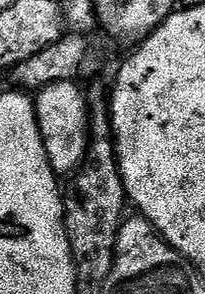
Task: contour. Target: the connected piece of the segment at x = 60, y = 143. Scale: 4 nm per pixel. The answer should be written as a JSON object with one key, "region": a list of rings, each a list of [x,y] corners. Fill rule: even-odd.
{"region":[[[74,80],[57,82],[40,88],[34,97],[35,113],[45,142],[45,154],[56,174],[78,173],[87,159],[92,114],[88,93],[83,93],[79,86]]]}

